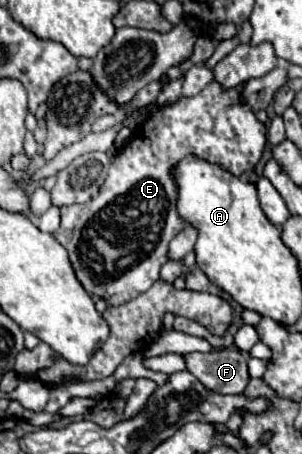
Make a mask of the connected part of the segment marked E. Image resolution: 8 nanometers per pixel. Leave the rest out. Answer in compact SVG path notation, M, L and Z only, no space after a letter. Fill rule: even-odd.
M213 81L195 97L181 97L171 105L159 107L139 131L131 135L131 141L123 145L117 161L109 169L107 181L85 205L85 211L73 211L73 205L61 207L61 227L53 235L67 249L73 271L89 295L97 295L109 305L123 305L159 279L159 269L167 261L167 247L185 227L185 221L177 215L177 187L169 173L179 159L197 155L209 163L221 163L237 177L249 173L257 165L265 149L265 125L257 121L247 103L239 101L239 95L241 85L225 91Z

